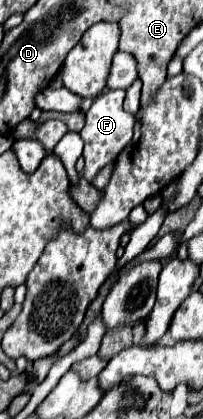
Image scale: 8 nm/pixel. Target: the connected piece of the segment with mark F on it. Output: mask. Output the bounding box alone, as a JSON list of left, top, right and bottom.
[80,90,134,180]

